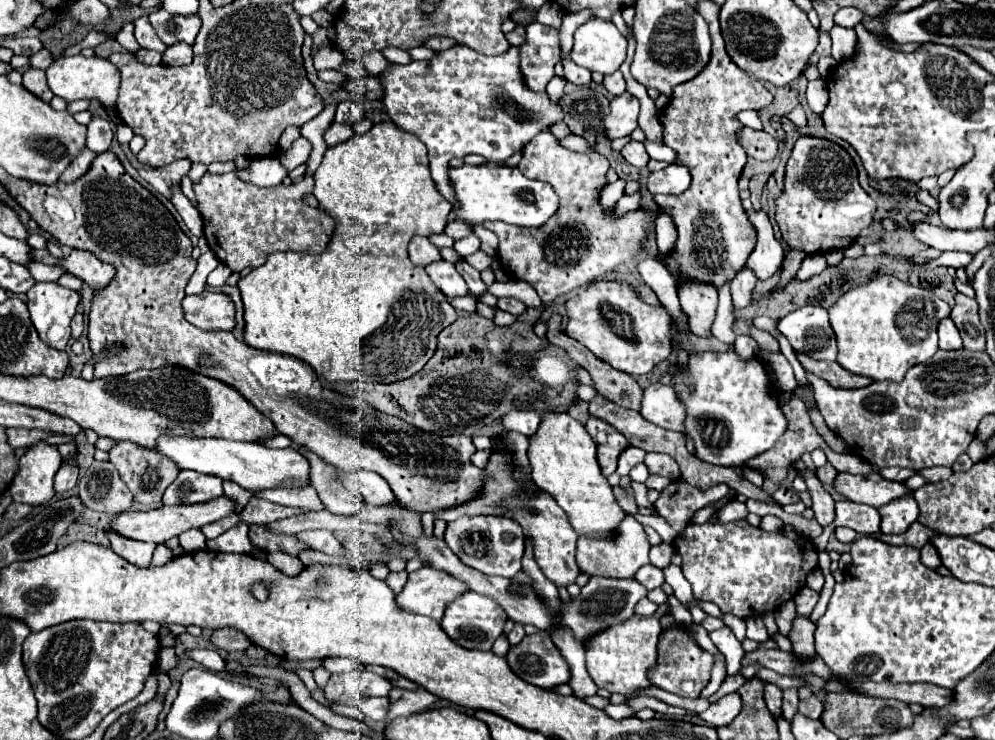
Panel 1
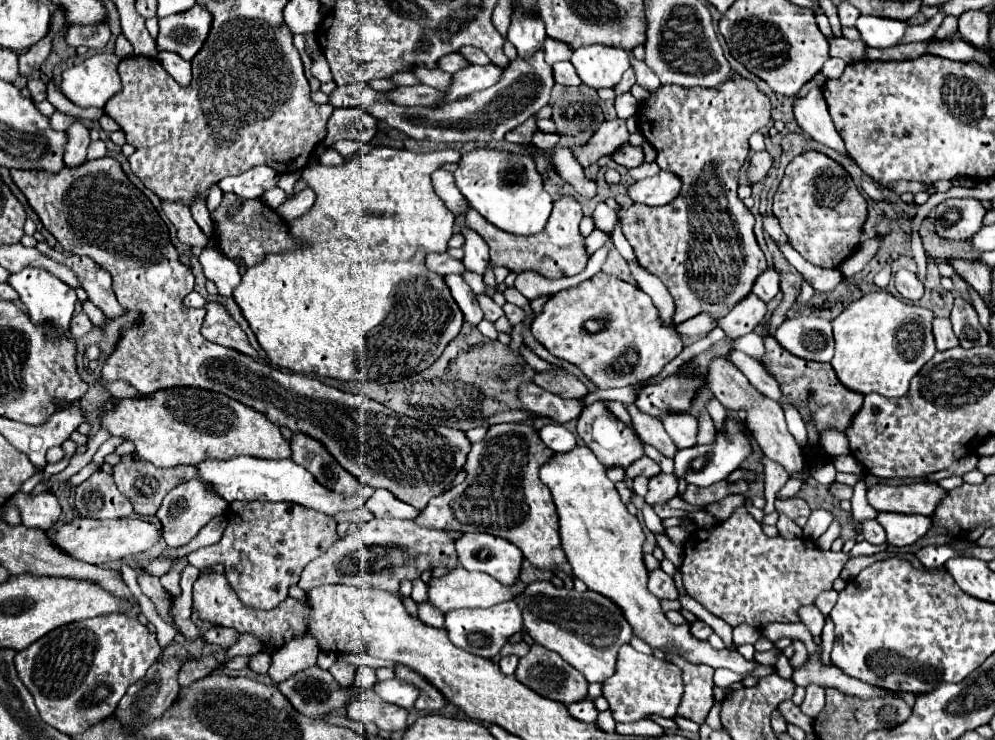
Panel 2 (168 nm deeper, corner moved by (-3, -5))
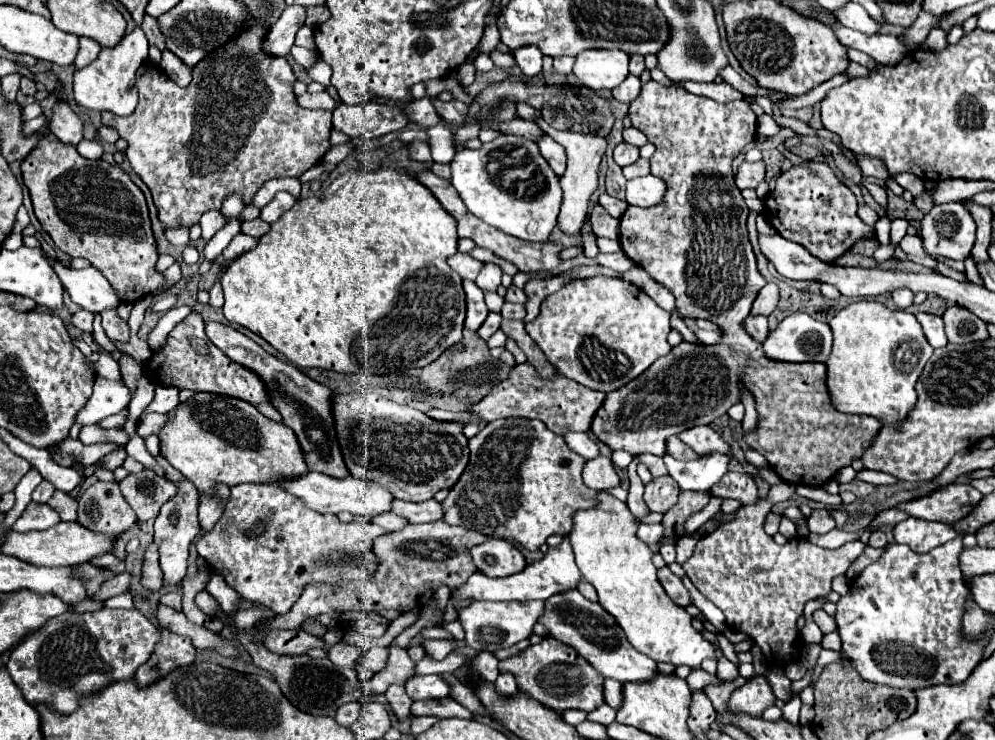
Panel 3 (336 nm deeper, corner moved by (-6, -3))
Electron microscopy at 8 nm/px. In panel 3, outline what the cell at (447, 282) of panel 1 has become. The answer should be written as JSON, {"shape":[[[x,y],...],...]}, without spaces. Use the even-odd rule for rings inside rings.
{"shape":[[[463,281],[463,289],[465,289],[465,297],[467,297],[465,299],[467,301],[465,327],[471,329],[471,331],[477,331],[483,325],[489,309],[487,309],[487,305],[483,301],[483,291],[477,289],[475,281]]]}

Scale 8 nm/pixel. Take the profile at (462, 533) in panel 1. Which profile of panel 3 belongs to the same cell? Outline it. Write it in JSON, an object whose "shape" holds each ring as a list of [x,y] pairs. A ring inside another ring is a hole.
{"shape":[[[493,537],[481,545],[475,545],[471,549],[471,557],[477,571],[485,573],[487,577],[515,575],[523,571],[527,565],[525,557],[513,543],[505,539],[493,539]]]}

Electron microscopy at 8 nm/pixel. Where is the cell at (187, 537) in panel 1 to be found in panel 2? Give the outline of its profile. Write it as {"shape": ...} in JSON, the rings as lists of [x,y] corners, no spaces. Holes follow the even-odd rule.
{"shape":[[[192,479],[192,481],[188,481],[188,483],[182,483],[180,487],[172,489],[172,491],[164,497],[164,501],[162,501],[162,505],[160,505],[158,513],[156,513],[156,517],[158,517],[160,523],[162,523],[162,537],[164,537],[166,545],[168,545],[168,547],[186,545],[190,539],[194,539],[194,537],[198,535],[198,531],[200,531],[212,517],[224,515],[226,507],[228,507],[228,503],[226,503],[220,495],[210,493],[200,479]]]}

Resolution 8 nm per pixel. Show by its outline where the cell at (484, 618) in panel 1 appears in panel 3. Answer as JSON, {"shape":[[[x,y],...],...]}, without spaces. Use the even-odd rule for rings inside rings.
{"shape":[[[475,601],[459,609],[459,623],[465,631],[465,643],[475,651],[497,651],[511,647],[533,633],[533,625],[543,613],[543,601]]]}

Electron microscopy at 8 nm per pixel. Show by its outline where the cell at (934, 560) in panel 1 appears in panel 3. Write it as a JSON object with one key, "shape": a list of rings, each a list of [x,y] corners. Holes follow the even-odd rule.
{"shape":[[[905,519],[897,523],[893,535],[896,543],[906,544],[917,553],[927,553],[957,537],[951,525],[941,525],[937,521],[929,523],[923,519]]]}

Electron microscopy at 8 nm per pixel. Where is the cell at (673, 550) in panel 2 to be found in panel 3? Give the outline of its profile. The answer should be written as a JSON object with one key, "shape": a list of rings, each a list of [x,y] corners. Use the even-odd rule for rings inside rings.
{"shape":[[[634,457],[629,465],[633,471],[629,471],[629,467],[627,467],[628,479],[630,482],[627,507],[631,509],[631,513],[633,513],[635,517],[641,519],[641,517],[647,517],[651,511],[649,511],[649,507],[647,507],[645,501],[643,501],[643,483],[641,483],[641,479],[639,478],[639,475],[637,475],[638,464],[639,460],[637,457]]]}

